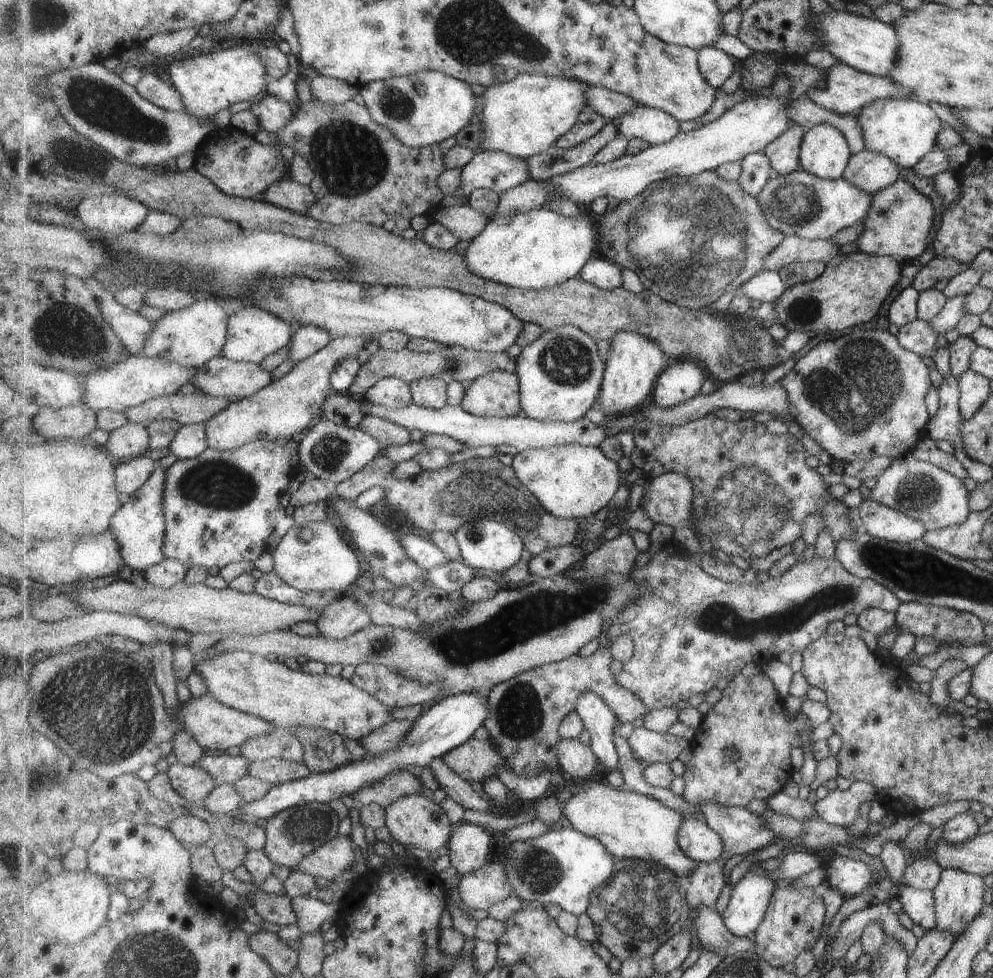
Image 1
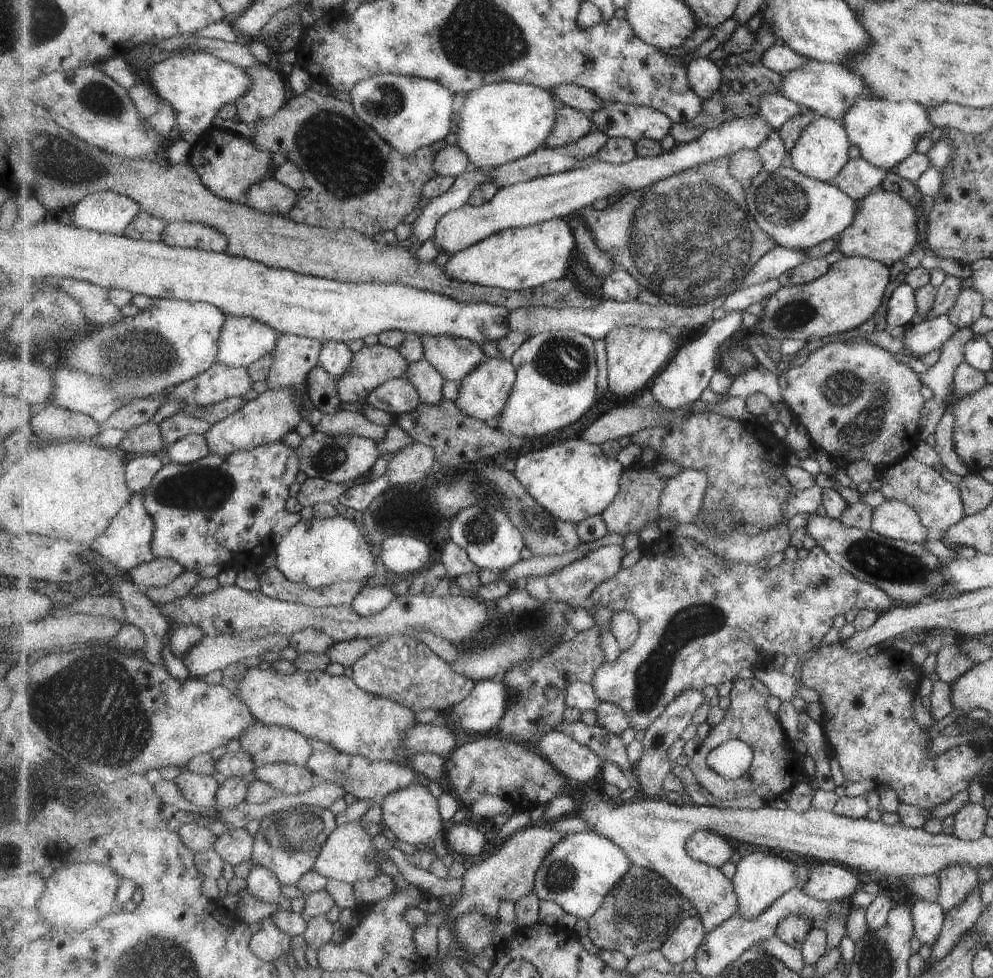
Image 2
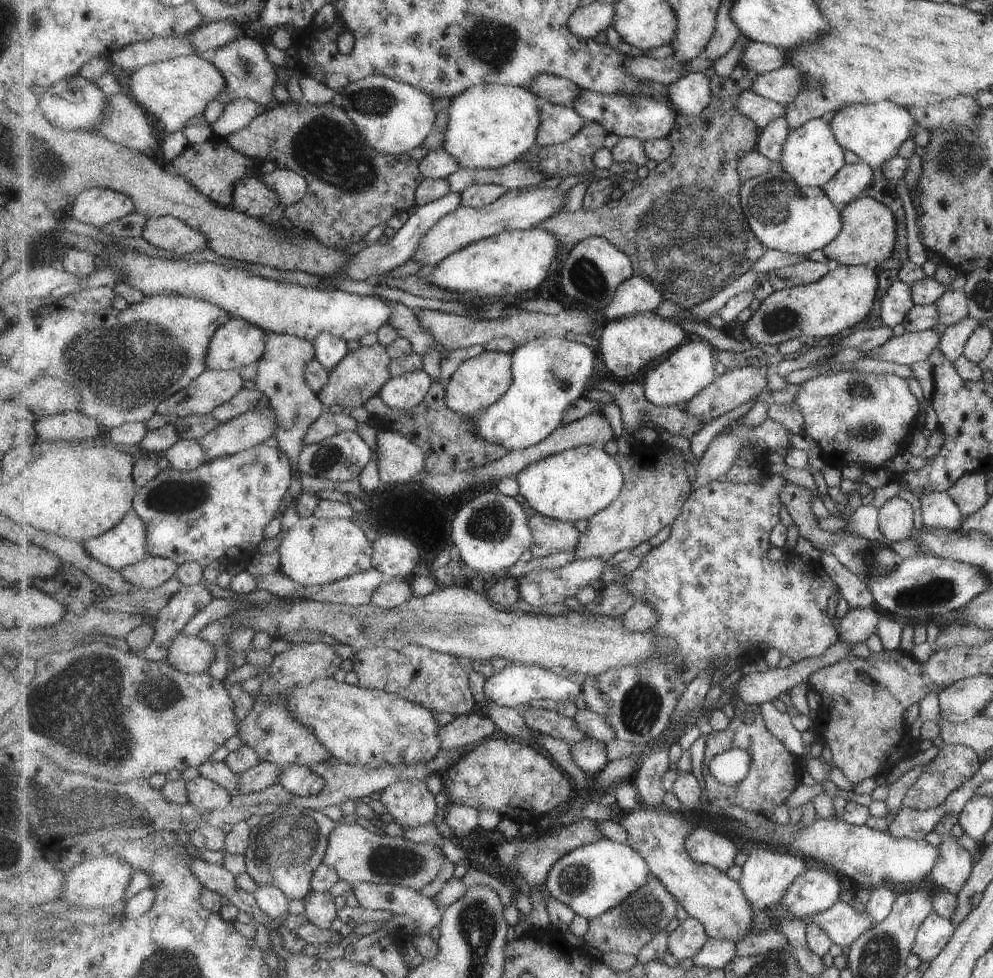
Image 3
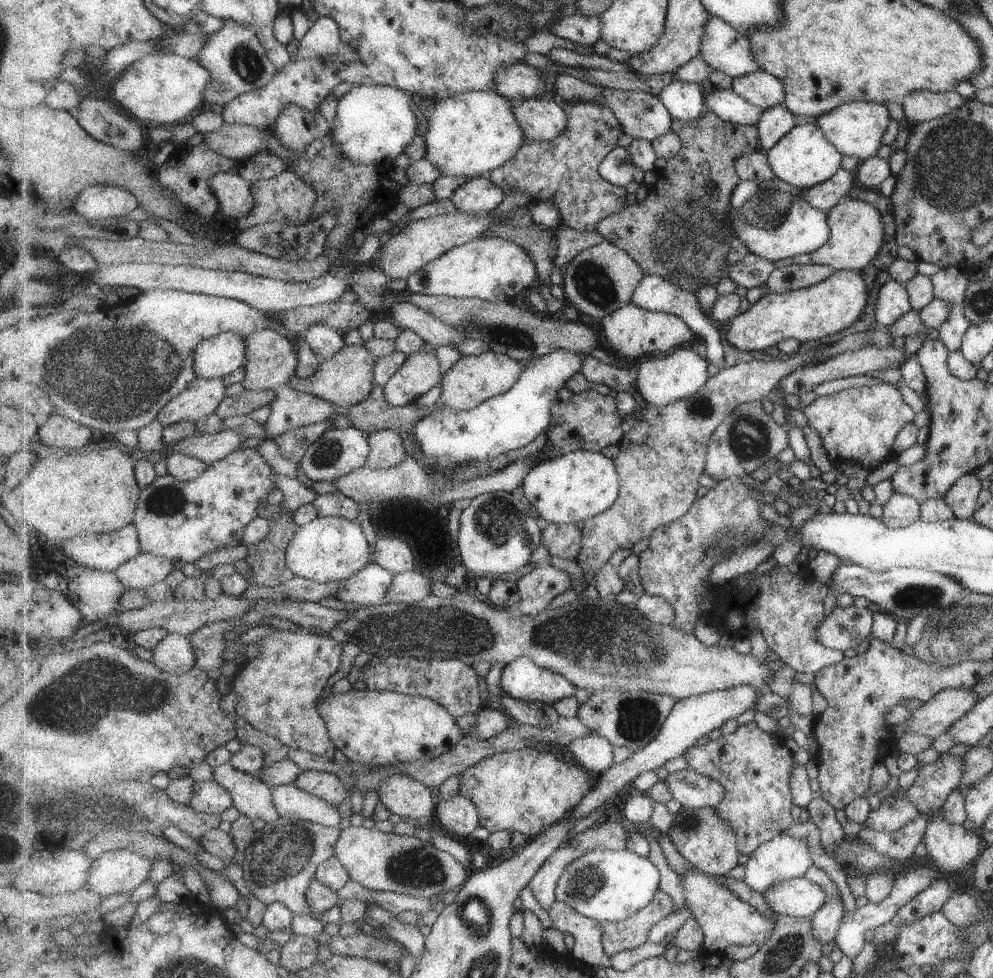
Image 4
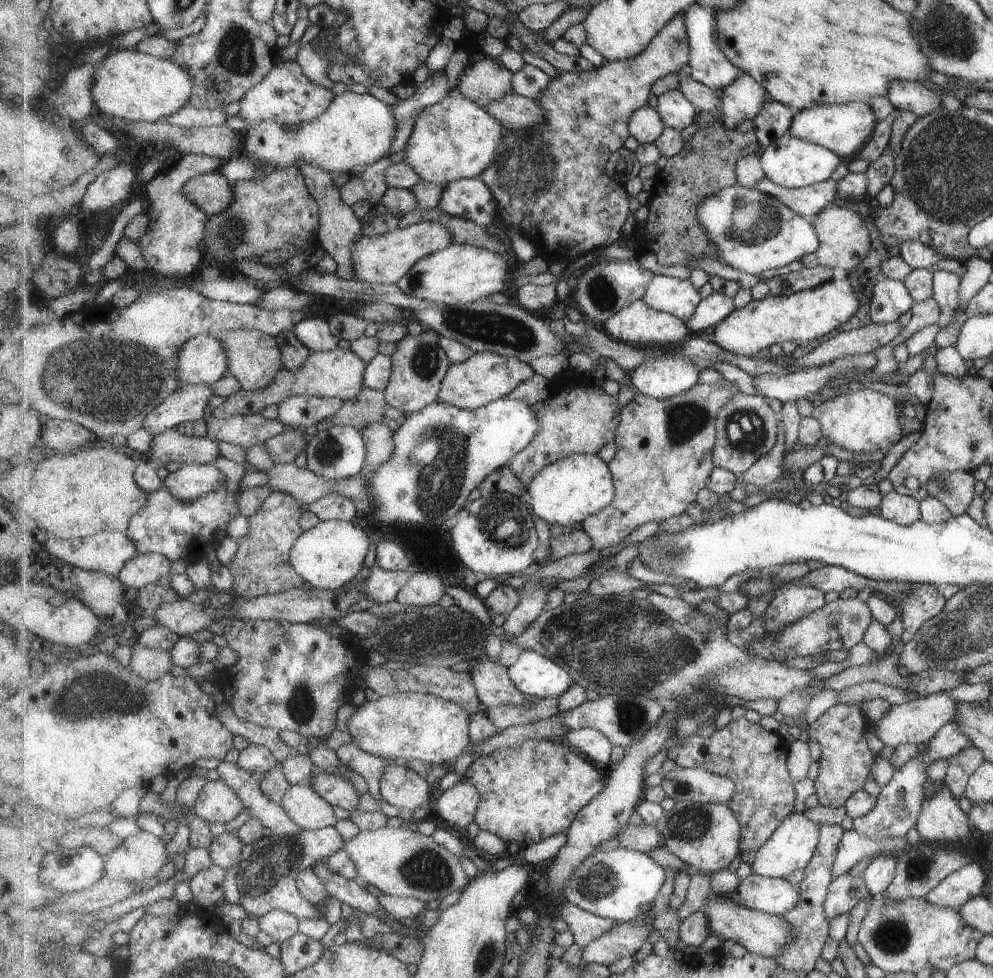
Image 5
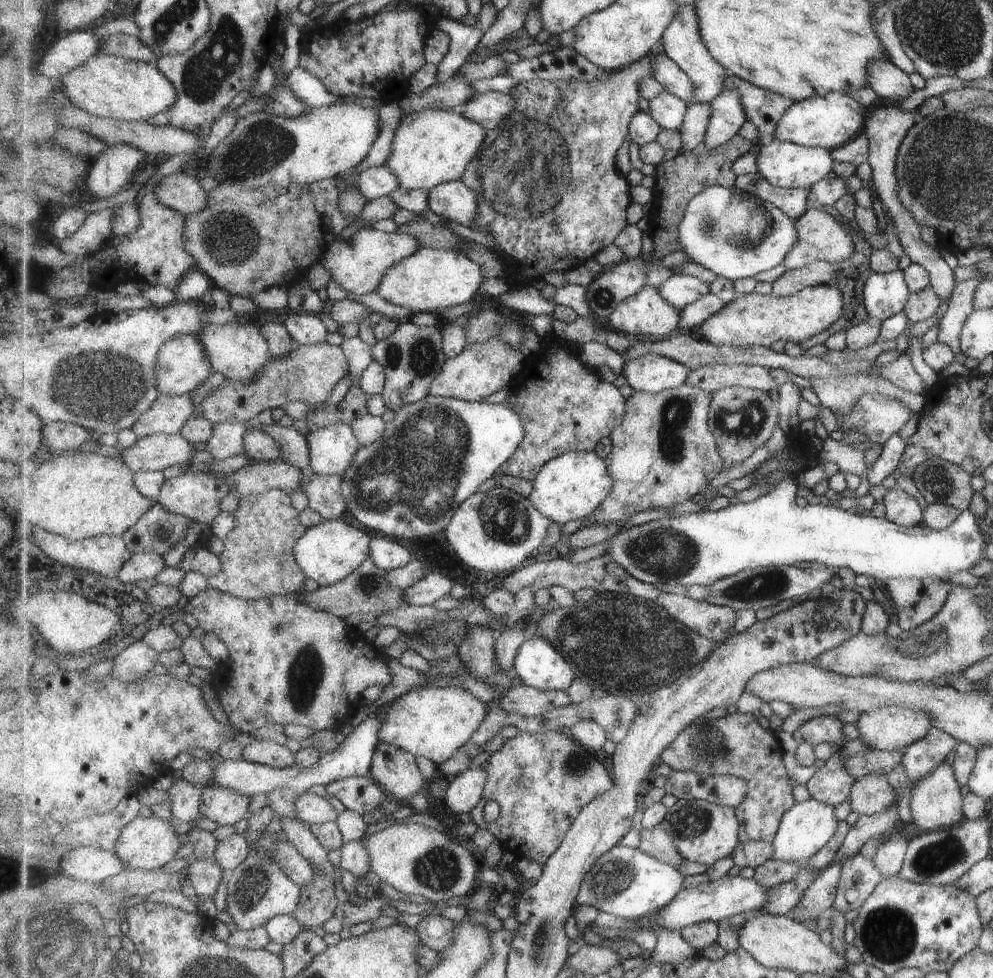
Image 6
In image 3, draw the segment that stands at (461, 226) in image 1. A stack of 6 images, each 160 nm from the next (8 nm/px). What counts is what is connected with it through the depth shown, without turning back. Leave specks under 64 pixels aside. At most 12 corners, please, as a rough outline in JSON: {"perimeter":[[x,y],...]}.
{"perimeter":[[556,182],[461,205],[422,236],[413,259],[436,265],[503,231],[561,212]]}

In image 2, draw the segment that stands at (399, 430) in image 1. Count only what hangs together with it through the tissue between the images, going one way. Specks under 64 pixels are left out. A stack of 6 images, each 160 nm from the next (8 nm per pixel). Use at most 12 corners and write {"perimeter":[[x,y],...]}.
{"perimeter":[[361,410],[323,414],[314,427],[330,435],[359,435],[377,443],[388,427],[369,422]]}

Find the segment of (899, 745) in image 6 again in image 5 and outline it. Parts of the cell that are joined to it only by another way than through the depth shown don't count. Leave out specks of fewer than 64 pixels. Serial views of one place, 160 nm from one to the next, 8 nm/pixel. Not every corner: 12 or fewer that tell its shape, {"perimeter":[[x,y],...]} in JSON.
{"perimeter":[[944,691],[899,705],[873,723],[884,746],[923,745],[958,713]]}

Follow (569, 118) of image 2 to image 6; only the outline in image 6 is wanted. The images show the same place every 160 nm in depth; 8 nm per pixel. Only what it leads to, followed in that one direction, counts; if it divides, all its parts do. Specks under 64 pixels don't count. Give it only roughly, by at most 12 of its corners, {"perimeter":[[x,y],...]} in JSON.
{"perimeter":[[509,93],[471,98],[462,114],[493,131],[517,110]]}

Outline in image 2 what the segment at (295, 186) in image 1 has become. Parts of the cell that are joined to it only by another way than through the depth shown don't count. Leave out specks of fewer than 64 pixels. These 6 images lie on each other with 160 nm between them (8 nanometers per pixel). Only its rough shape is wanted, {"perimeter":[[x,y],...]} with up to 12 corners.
{"perimeter":[[271,175],[251,185],[245,204],[286,215],[298,192]]}

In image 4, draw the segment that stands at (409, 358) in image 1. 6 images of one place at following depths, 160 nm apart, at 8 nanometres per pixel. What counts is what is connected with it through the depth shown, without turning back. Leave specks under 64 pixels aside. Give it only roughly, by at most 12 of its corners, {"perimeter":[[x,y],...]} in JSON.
{"perimeter":[[345,346],[295,390],[349,409],[371,394],[378,358]]}

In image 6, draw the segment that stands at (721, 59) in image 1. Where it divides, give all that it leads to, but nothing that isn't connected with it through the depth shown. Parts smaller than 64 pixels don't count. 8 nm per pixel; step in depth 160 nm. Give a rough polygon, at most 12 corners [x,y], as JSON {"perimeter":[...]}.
{"perimeter":[[666,90],[649,102],[663,129],[679,130],[688,102]]}

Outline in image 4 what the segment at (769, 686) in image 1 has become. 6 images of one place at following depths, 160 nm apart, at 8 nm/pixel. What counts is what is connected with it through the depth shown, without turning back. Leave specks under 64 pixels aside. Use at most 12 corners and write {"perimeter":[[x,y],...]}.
{"perimeter":[[754,721],[693,746],[752,855],[795,824],[794,752]]}

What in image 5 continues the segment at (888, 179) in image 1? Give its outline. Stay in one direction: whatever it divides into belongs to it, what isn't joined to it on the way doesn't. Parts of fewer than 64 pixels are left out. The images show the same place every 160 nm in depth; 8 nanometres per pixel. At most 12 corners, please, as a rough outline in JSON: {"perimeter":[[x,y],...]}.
{"perimeter":[[763,178],[755,190],[814,218],[838,194],[838,182],[789,189]]}

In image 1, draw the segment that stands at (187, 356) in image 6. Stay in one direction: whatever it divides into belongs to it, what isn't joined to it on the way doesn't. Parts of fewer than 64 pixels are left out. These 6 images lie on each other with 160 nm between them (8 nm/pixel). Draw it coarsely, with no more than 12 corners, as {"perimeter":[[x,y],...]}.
{"perimeter":[[253,305],[230,316],[221,356],[260,364],[289,345],[289,323]]}

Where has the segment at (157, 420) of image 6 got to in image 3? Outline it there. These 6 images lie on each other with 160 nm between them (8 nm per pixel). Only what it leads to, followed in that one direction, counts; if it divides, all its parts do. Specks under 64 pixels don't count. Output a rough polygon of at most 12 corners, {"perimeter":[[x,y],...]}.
{"perimeter":[[207,369],[157,406],[169,418],[208,415],[242,388],[238,369]]}

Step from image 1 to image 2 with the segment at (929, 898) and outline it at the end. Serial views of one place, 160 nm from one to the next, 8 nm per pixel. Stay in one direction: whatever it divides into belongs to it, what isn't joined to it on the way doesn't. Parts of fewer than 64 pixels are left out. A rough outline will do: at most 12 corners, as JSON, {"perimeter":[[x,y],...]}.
{"perimeter":[[916,899],[910,906],[915,938],[931,947],[945,912]]}

